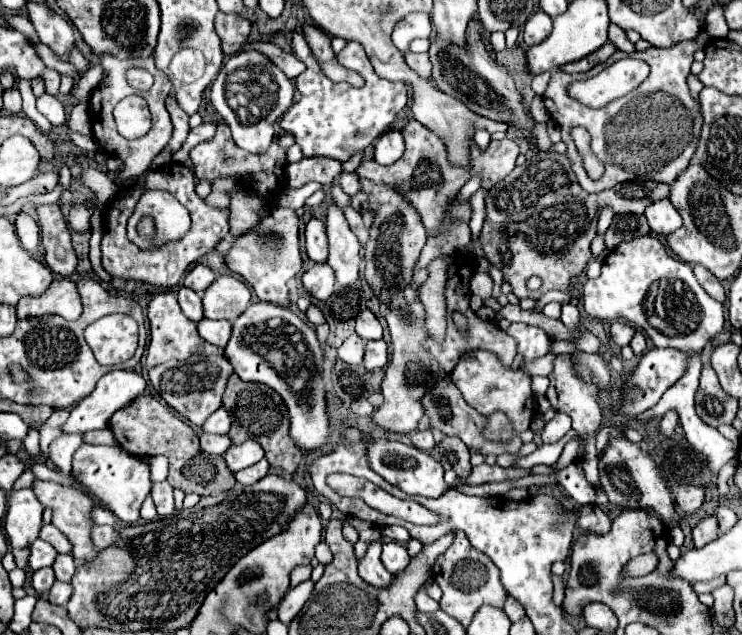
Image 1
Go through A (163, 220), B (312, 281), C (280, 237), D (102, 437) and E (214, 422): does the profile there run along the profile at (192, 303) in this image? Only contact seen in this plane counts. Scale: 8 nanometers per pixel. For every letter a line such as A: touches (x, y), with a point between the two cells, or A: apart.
A: apart
B: apart
C: apart
D: apart
E: apart

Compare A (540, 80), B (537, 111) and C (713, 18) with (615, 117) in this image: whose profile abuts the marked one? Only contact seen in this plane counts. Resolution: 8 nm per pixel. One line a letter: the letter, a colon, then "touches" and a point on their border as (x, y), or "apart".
A: touches (547, 83)
B: touches (546, 108)
C: touches (707, 33)

